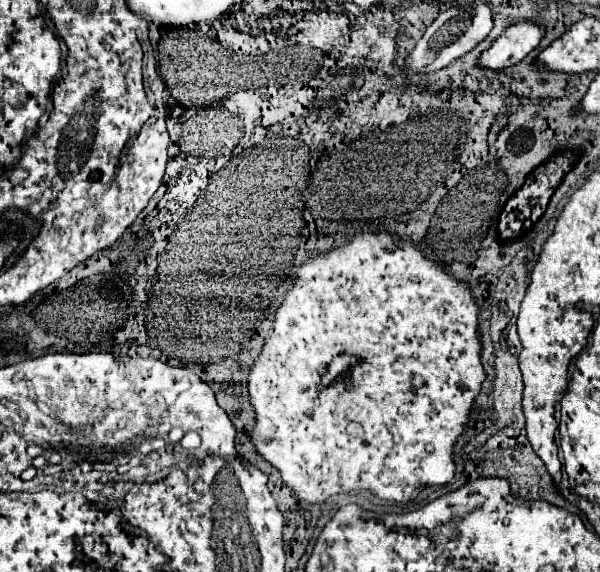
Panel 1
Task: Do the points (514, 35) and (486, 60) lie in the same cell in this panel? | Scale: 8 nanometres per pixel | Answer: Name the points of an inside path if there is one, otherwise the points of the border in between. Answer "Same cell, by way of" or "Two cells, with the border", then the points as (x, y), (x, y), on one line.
Same cell, by way of (488, 59)

